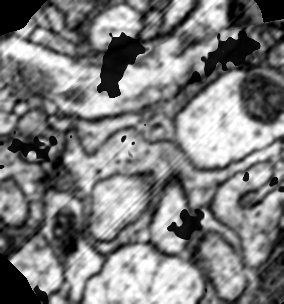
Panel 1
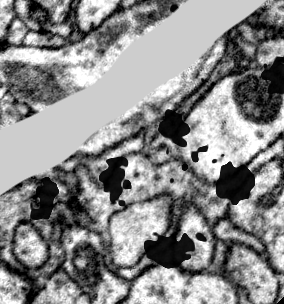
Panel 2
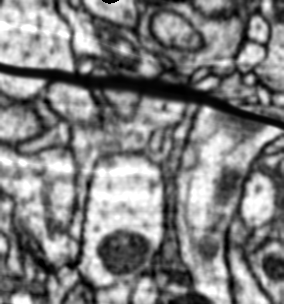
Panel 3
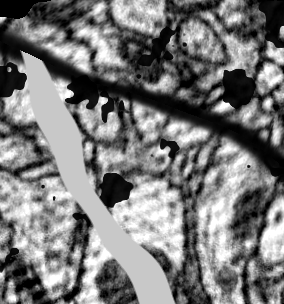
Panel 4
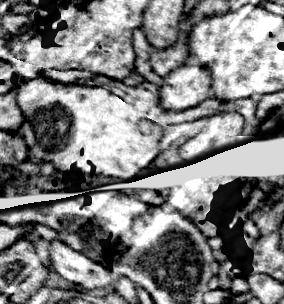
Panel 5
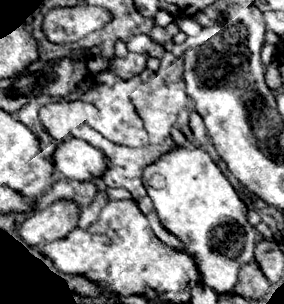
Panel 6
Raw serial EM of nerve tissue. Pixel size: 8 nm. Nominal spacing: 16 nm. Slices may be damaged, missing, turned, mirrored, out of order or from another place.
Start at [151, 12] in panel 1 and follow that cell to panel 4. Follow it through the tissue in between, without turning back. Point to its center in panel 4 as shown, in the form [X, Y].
[253, 273]

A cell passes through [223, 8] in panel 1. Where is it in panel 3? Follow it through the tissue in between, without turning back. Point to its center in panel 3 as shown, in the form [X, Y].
[235, 125]

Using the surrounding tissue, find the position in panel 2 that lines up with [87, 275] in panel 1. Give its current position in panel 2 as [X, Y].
[115, 300]

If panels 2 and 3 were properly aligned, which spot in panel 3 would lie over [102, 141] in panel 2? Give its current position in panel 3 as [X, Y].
[207, 113]

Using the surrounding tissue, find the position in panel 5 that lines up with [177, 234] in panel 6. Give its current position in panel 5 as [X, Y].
[92, 90]

